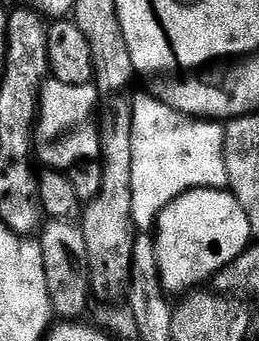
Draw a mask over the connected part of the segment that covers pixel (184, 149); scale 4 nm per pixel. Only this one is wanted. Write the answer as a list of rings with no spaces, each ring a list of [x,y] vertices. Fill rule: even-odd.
[[[135,94],[132,109],[132,221],[139,232],[150,233],[155,230],[166,206],[185,191],[201,187],[225,188],[228,169],[224,155],[226,128],[221,122],[181,115],[153,94],[145,94]]]

